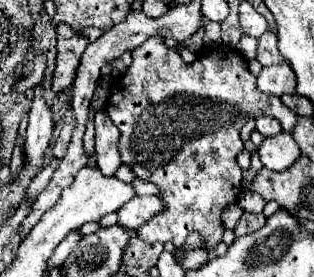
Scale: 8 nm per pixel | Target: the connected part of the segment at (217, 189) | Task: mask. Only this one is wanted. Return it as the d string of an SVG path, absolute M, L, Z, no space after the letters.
M151 36L133 50L133 64L109 86L109 100L105 110L121 132L119 152L123 164L127 164L137 174L137 178L155 184L159 188L159 198L163 200L163 210L137 228L139 240L149 244L165 244L171 240L177 250L183 250L187 236L191 232L199 232L203 238L199 248L207 252L213 252L221 242L221 214L229 204L237 202L243 190L243 170L237 164L237 154L243 150L243 140L239 136L241 126L247 118L257 118L261 114L277 118L287 132L291 132L295 126L295 114L281 102L279 96L259 92L255 80L257 78L247 68L247 60L235 52L233 46L225 44L209 48L209 52L197 56L197 60L191 64L187 64L179 52L169 48L159 36Z

